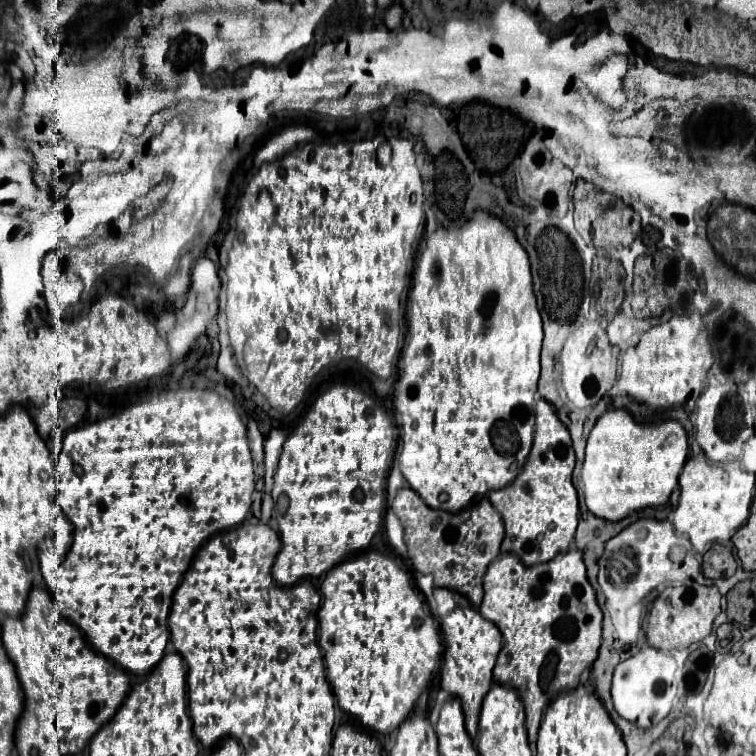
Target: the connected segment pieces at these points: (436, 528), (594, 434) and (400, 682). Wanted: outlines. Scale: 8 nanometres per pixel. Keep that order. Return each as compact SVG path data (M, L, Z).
M401 489L391 503L393 513L399 517L403 527L403 539L407 543L407 557L413 571L433 575L435 587L445 587L461 593L479 607L483 601L483 575L489 563L499 557L499 545L503 541L503 523L489 499L461 513L445 513L429 509L413 489Z
M623 409L603 413L587 439L581 471L589 513L605 521L623 521L647 507L667 505L687 455L687 433L677 421L639 425Z
M365 551L361 555L353 555L349 557L347 561L343 561L341 565L333 567L327 575L325 575L325 581L321 585L321 593L323 593L323 605L319 609L319 647L323 651L323 657L325 657L325 667L327 667L327 679L329 679L329 685L335 693L335 699L339 703L339 707L351 715L353 719L357 719L363 727L371 729L371 731L377 731L377 733L383 733L383 735L389 735L393 733L395 729L399 729L399 725L413 713L413 709L417 707L417 701L421 697L421 693L427 689L427 685L431 683L435 671L439 669L441 665L441 637L439 637L439 631L437 631L437 625L435 625L435 619L431 613L427 613L427 609L423 607L421 599L417 597L415 593L415 587L411 585L411 571L405 569L405 563L403 559L399 557L389 557L385 553L379 553L379 551Z

